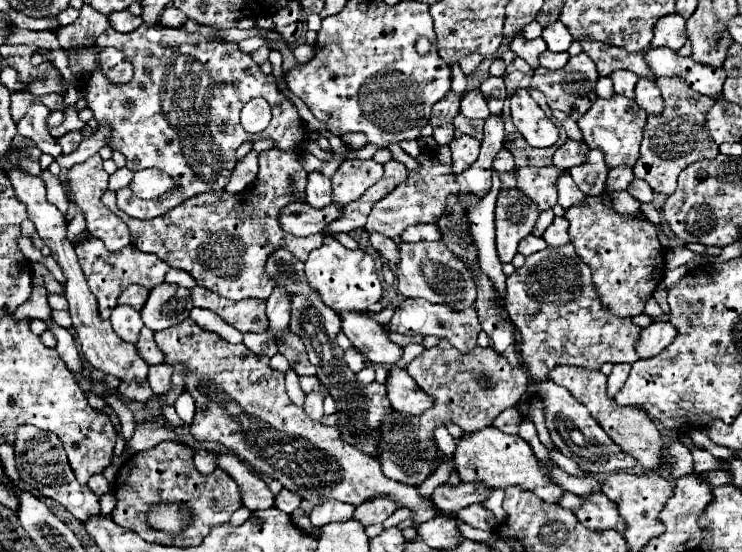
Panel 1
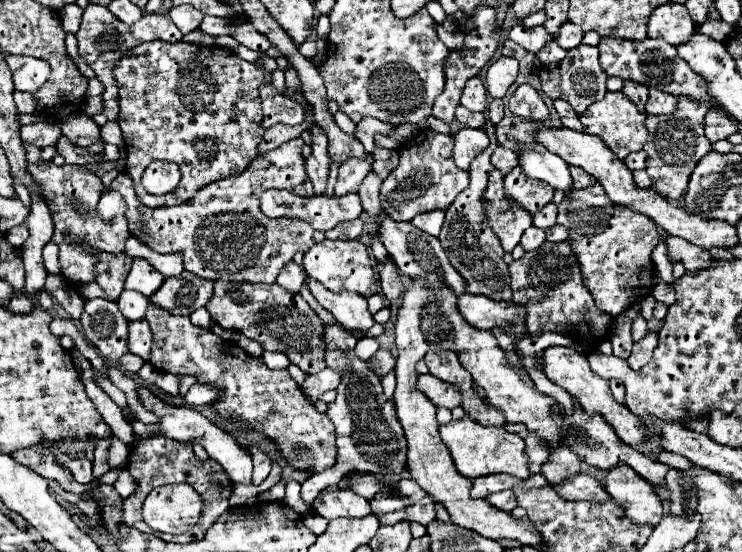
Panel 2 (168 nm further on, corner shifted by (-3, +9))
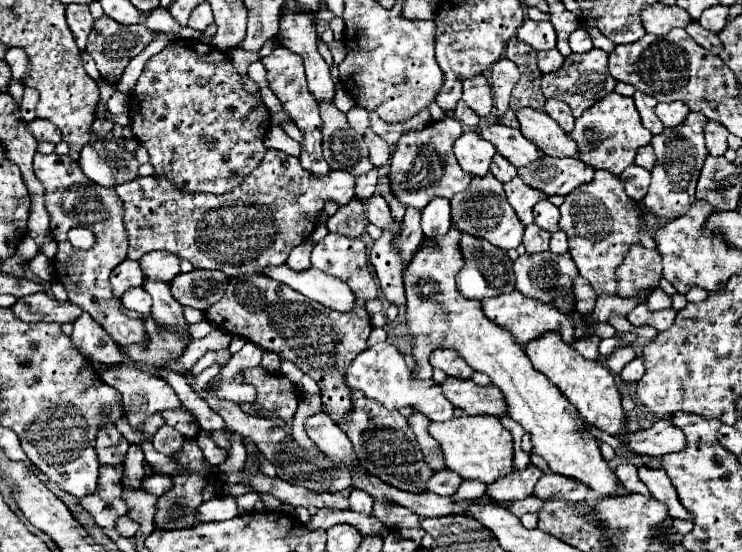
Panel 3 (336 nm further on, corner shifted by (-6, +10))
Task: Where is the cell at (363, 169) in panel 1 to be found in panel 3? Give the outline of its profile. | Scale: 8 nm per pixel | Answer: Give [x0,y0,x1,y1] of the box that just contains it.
[116,150,356,278]

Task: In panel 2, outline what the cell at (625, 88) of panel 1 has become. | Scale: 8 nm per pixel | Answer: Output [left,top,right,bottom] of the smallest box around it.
[623,81,649,115]

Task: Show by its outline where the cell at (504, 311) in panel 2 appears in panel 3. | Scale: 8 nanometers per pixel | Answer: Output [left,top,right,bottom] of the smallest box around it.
[482,290,574,348]

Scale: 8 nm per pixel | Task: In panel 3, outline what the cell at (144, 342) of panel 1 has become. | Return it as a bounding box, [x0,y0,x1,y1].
[34,152,146,348]

